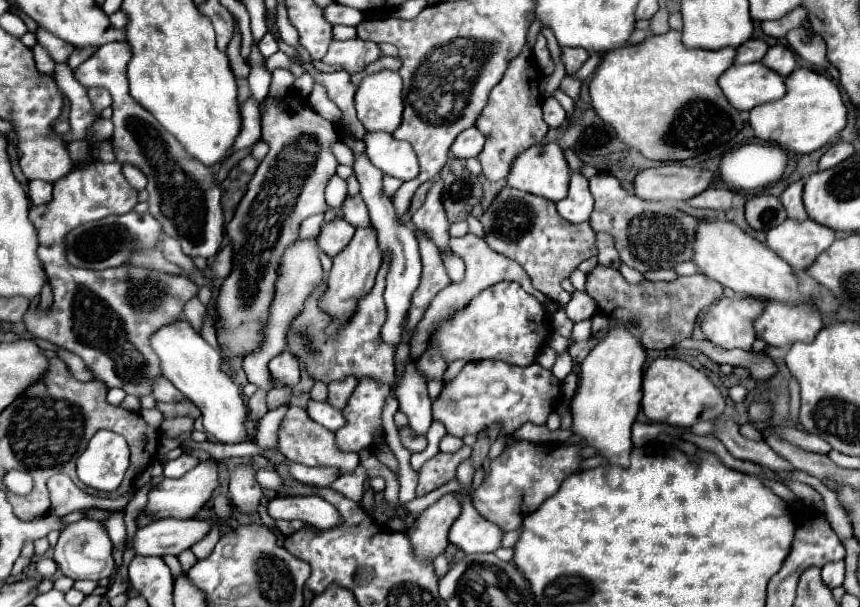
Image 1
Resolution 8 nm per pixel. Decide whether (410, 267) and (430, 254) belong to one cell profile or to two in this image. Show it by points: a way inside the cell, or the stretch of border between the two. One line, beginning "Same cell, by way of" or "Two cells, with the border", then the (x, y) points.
Two cells, with the border (405, 334), (405, 318), (409, 311), (413, 292), (419, 287), (422, 274), (422, 262), (414, 229)

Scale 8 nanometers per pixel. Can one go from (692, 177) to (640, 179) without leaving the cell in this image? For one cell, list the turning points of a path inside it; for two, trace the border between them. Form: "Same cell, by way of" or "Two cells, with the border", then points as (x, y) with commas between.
Same cell, by way of (666, 180)

